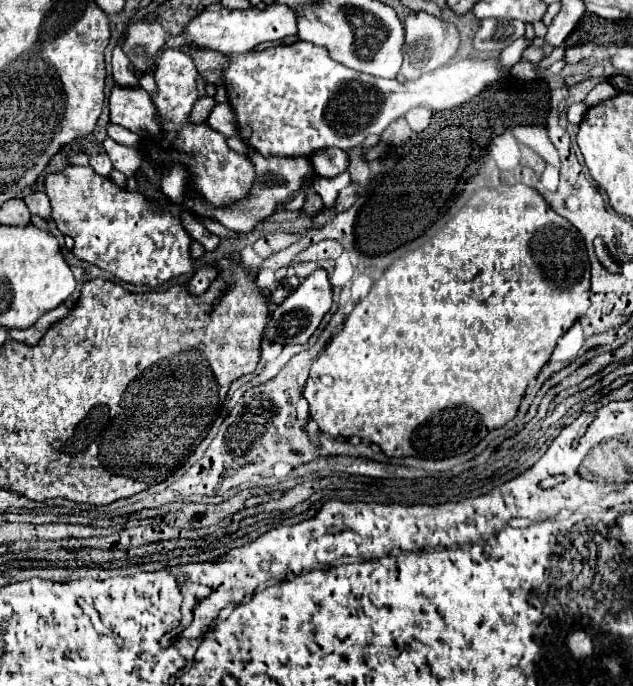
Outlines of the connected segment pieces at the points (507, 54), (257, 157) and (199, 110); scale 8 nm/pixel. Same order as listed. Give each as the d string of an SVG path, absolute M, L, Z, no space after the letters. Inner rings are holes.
M516 40L516 42L512 42L504 52L500 52L502 62L504 62L504 64L516 64L516 60L518 60L520 54L522 54L522 50L528 48L528 46L530 46L528 40Z
M250 150L250 158L256 166L256 176L258 176L258 184L254 186L254 196L250 196L250 200L246 200L246 204L240 204L238 208L230 208L230 212L214 212L212 208L206 208L206 204L198 204L198 200L186 200L186 204L202 216L214 218L220 224L224 224L226 228L234 230L234 232L250 232L254 226L258 226L262 220L266 220L268 216L272 216L272 212L276 212L276 206L282 204L290 194L300 190L300 184L304 180L304 176L314 176L310 162L306 158L292 158L292 156L270 156L264 158L260 152Z
M204 96L204 98L200 98L198 100L198 104L194 106L194 120L206 120L208 116L210 116L210 112L212 112L212 108L216 106L218 102L214 100L214 98L210 98L210 96Z

